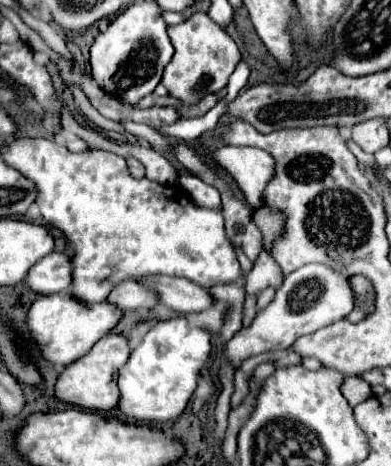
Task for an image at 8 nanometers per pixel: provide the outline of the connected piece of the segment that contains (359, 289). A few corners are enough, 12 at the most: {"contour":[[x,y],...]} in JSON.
{"contour":[[358,274],[350,278],[356,306],[346,320],[360,322],[374,312],[374,286]]}

